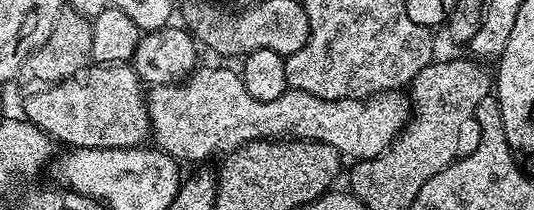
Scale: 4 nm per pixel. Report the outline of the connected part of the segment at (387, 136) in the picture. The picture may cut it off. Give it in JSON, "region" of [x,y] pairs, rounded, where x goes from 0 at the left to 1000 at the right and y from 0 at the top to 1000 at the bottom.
{"region":[[[371,314],[352,376],[337,395],[281,410],[275,433],[283,662],[300,714],[322,757],[375,781],[414,714],[427,729],[448,710],[457,681],[487,662],[586,662],[610,681],[648,762],[699,757],[736,695],[743,648],[770,562],[766,457],[751,424],[723,424],[680,471],[607,471],[573,433],[532,433],[515,481],[478,481],[455,405],[449,352],[429,319]]]}

